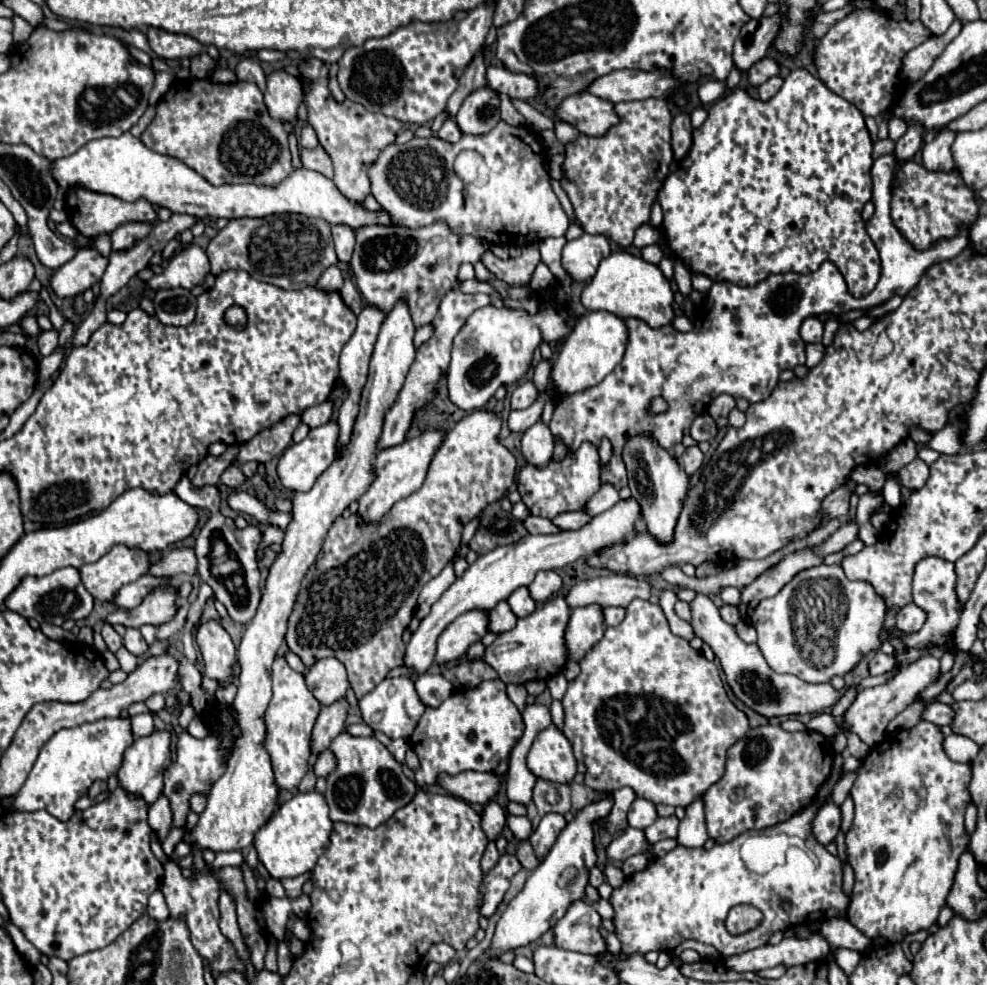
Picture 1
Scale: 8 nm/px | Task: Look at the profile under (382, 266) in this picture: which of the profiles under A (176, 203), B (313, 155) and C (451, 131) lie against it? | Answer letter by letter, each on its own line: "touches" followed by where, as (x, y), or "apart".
A: touches (372, 224)
B: apart
C: apart

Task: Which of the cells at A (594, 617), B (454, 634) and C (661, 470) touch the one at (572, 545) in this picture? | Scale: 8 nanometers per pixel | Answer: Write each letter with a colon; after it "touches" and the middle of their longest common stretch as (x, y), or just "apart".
A: apart
B: touches (451, 623)
C: touches (640, 507)

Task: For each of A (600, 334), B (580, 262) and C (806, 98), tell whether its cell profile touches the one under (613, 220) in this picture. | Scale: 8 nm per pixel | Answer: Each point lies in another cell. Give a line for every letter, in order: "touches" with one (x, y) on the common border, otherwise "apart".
A: apart
B: touches (598, 234)
C: touches (661, 185)

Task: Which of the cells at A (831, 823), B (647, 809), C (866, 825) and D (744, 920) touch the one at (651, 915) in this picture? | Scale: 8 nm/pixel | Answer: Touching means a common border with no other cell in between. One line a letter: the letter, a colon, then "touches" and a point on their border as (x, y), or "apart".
A: touches (811, 823)
B: apart
C: touches (848, 906)
D: touches (747, 931)

